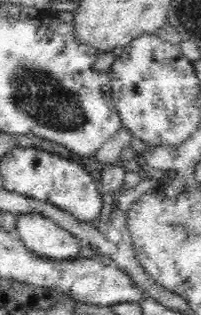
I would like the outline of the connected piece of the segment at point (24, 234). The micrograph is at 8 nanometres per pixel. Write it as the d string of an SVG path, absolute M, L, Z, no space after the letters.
M24 214L18 217L17 237L35 255L52 262L73 261L81 252L81 238L47 217Z

